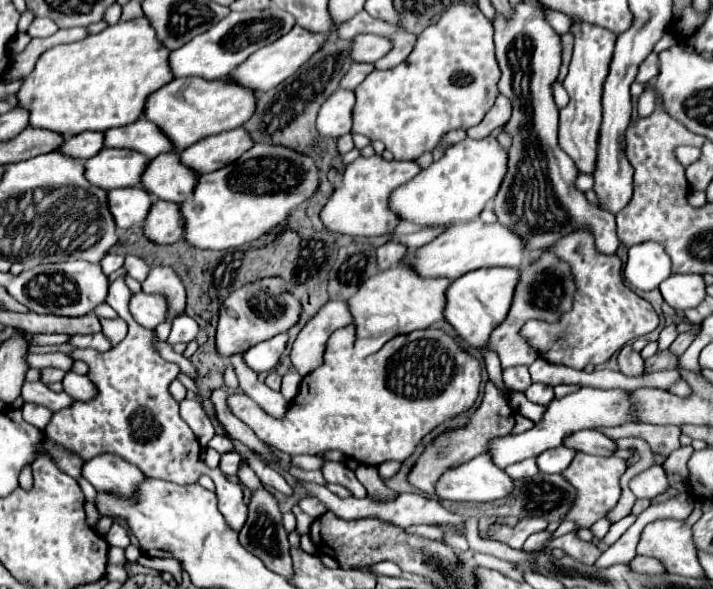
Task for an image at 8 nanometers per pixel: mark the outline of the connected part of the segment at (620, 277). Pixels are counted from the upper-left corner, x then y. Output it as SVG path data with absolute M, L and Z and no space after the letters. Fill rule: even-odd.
M586 228L574 230L566 234L566 238L560 238L548 248L532 250L526 262L528 264L536 262L544 252L552 252L558 260L568 262L574 274L574 284L576 284L574 306L570 312L562 314L558 322L528 320L520 328L520 336L546 362L558 364L558 366L570 366L576 370L582 370L586 364L596 366L606 362L626 342L636 340L644 334L650 334L658 326L660 318L654 306L626 286L624 274L622 274L622 260L618 256L608 256L598 252L590 230Z

